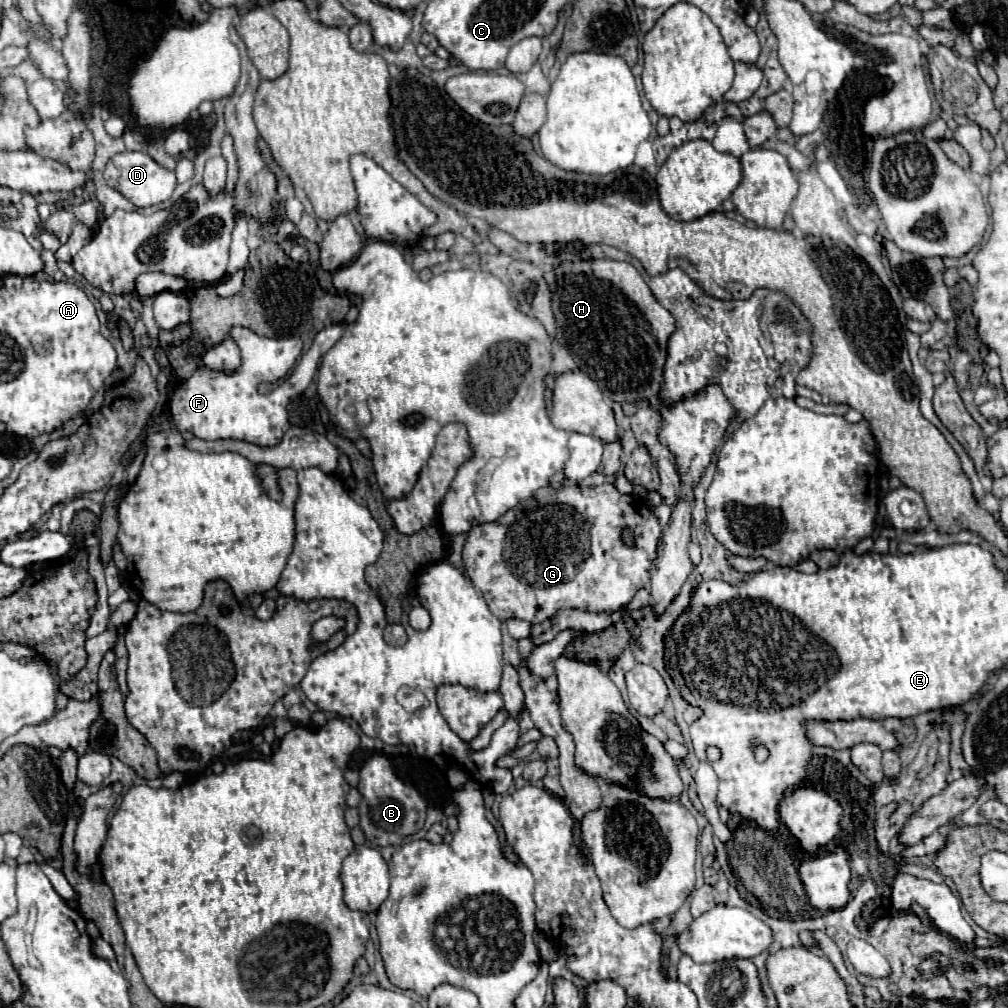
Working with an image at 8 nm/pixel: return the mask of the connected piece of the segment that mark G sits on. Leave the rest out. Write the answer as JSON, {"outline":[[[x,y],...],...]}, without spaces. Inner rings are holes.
{"outline":[[[564,485],[560,489],[542,487],[530,499],[518,503],[518,507],[510,509],[500,521],[480,523],[468,531],[462,559],[466,575],[472,583],[484,593],[486,603],[494,617],[500,621],[506,619],[524,619],[530,625],[538,625],[546,619],[552,619],[560,609],[580,609],[588,613],[616,613],[624,605],[632,601],[638,589],[646,587],[650,581],[650,565],[654,555],[650,555],[644,547],[628,547],[622,543],[622,531],[628,527],[626,517],[634,517],[634,503],[642,503],[636,495],[622,495],[614,489],[614,485],[600,487],[578,487]],[[584,525],[590,525],[590,557],[586,559],[586,549],[582,537],[586,537]],[[560,537],[566,541],[566,549],[570,553],[560,553]]]}

